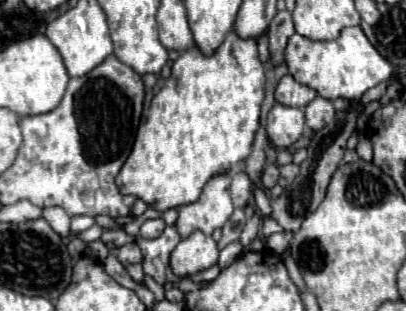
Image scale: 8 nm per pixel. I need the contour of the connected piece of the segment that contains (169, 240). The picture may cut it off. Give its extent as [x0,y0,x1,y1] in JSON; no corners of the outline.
[138,226,180,284]

